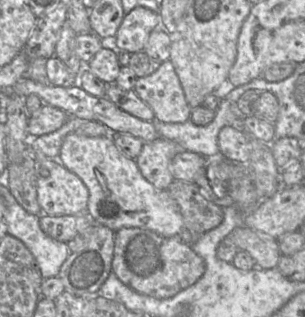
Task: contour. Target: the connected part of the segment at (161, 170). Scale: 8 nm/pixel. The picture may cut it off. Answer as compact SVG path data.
M159 137L145 142L135 159L144 178L159 190L167 190L175 180L170 171L173 158L185 150L176 142Z

